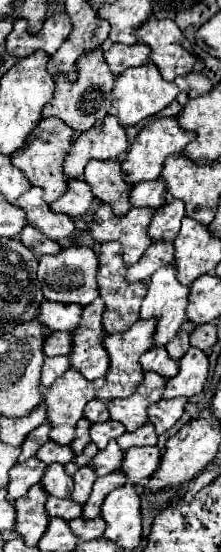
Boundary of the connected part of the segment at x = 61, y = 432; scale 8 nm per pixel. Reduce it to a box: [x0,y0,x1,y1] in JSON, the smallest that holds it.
[43,369,105,445]

